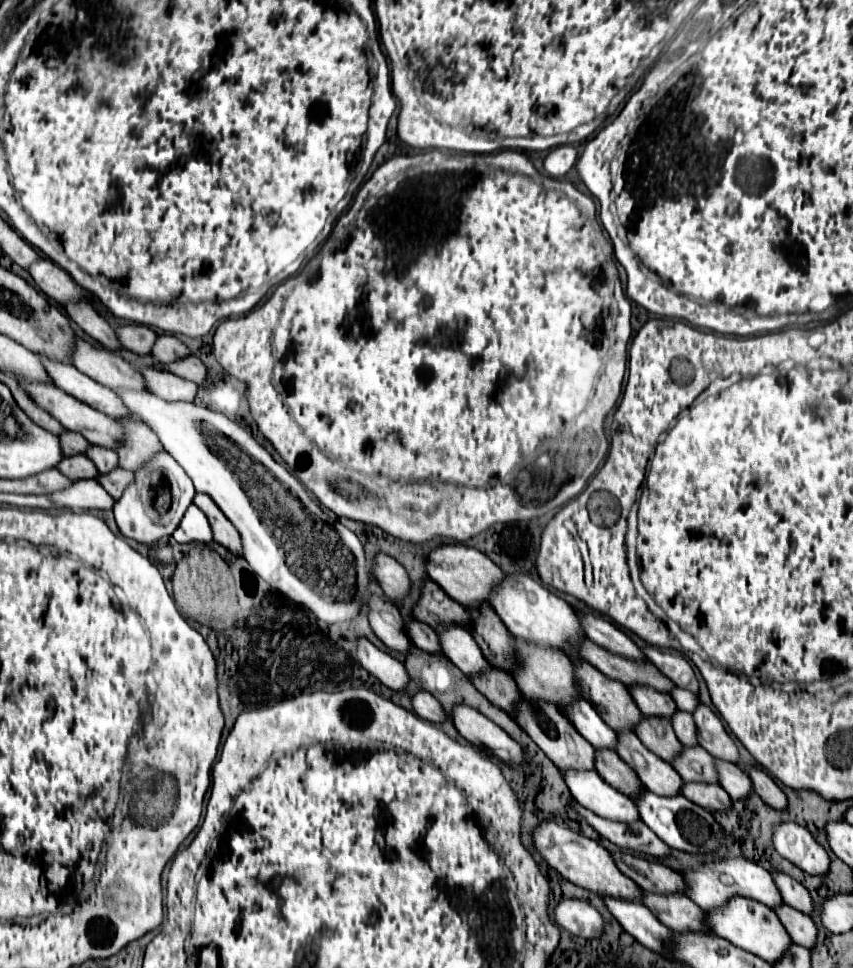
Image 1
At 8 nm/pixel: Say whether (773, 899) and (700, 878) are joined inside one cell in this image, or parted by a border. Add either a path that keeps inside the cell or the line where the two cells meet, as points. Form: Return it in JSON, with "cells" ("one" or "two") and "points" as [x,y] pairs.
{"cells":"one","points":[[731,889],[718,885]]}

